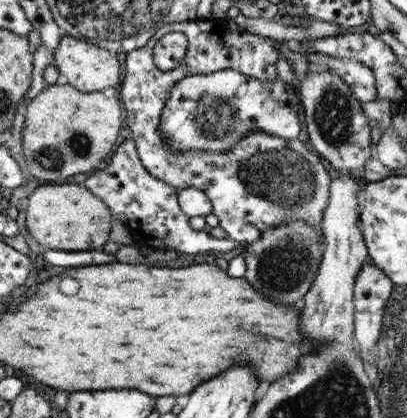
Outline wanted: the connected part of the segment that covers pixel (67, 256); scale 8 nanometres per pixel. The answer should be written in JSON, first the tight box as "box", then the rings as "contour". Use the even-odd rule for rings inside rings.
{"box":[42,249,116,267],"contour":[[[46,249],[42,251],[42,259],[54,267],[82,267],[116,262],[115,254],[108,254],[100,249],[98,251],[58,251]]]}

